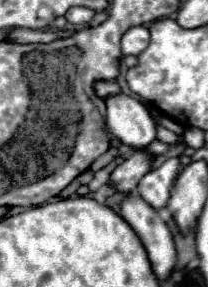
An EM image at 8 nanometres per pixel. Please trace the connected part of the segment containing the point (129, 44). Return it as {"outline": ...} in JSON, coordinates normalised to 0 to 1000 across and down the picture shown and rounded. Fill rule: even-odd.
{"outline":[[[630,94],[582,136],[591,192],[668,192],[716,157],[716,101],[707,94]]]}

